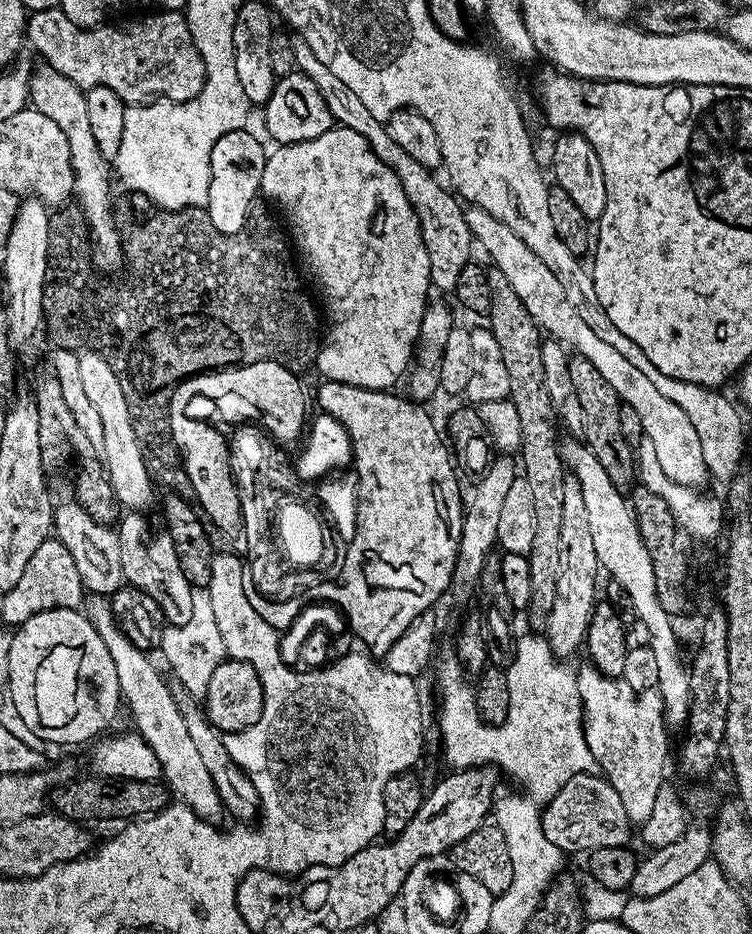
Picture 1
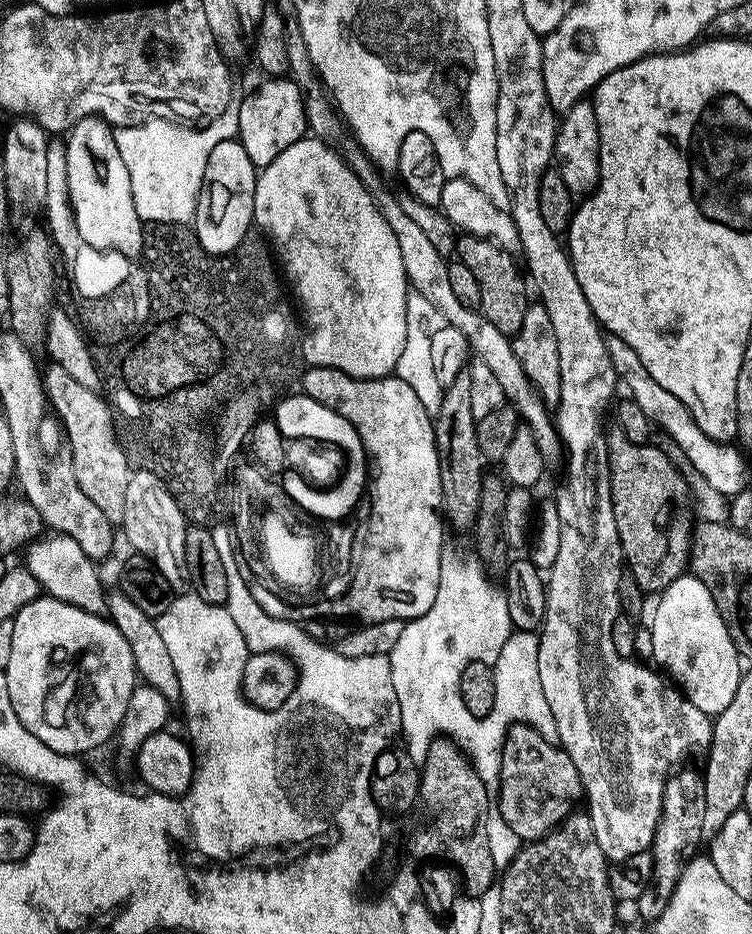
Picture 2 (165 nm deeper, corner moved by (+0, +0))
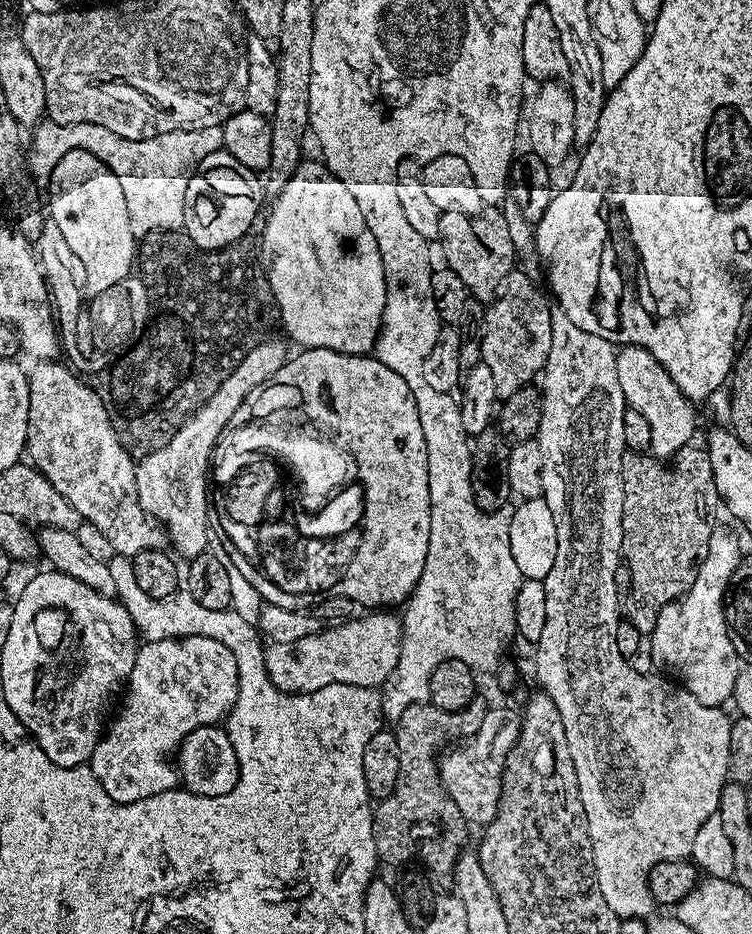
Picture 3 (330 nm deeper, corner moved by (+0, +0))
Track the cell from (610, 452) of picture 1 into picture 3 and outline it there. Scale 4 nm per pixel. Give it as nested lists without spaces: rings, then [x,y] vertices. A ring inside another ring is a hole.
[[[689,444],[678,450],[670,460],[670,463],[663,459],[657,459],[652,454],[643,452],[625,451],[622,458],[622,494],[624,495],[624,513],[622,514],[622,546],[620,547],[620,555],[623,563],[628,564],[628,576],[632,579],[632,596],[644,608],[632,608],[628,612],[627,619],[634,625],[641,634],[651,634],[656,630],[656,619],[660,613],[660,609],[667,608],[669,604],[677,603],[690,590],[690,586],[694,586],[694,578],[698,578],[698,570],[702,566],[702,562],[706,558],[706,550],[710,546],[710,538],[714,531],[712,523],[716,520],[716,507],[721,507],[720,489],[714,482],[714,469],[711,468],[711,461],[708,457],[707,447],[696,446],[697,444]]]

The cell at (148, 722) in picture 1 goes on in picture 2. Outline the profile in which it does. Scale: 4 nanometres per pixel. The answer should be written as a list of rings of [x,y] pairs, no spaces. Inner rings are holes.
[[[50,534],[34,540],[27,547],[26,561],[27,568],[41,589],[55,600],[76,605],[95,616],[107,613],[107,589],[99,580],[99,574],[95,561],[82,551],[82,546],[70,538],[69,535]]]

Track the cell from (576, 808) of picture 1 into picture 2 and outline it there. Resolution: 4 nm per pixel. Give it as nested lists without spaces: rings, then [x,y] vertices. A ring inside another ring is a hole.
[[[513,724],[508,729],[508,736],[502,748],[502,770],[498,792],[500,792],[499,819],[506,826],[510,826],[510,830],[514,830],[520,841],[531,842],[541,840],[549,830],[570,815],[574,808],[572,803],[583,797],[584,787],[574,762],[570,762],[570,754],[566,754],[559,743],[547,741],[538,730],[528,724]]]

